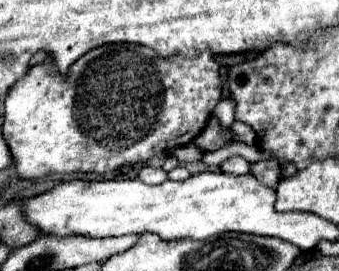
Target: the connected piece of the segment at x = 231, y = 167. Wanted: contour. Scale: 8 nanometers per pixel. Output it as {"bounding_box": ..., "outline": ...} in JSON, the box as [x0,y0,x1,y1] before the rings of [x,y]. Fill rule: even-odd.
{"bounding_box":[220,157,250,175],"outline":[[[230,157],[230,159],[226,159],[222,165],[220,165],[220,169],[224,171],[224,173],[234,173],[234,175],[242,175],[242,173],[248,173],[250,169],[248,169],[248,161],[244,159],[244,157]]]}

